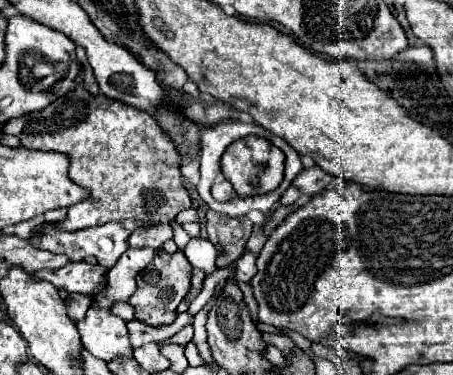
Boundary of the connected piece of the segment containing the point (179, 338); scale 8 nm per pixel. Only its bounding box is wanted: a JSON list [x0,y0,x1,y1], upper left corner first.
[158,324,193,347]

